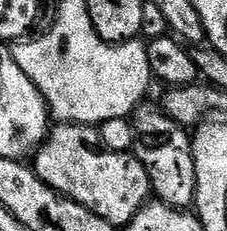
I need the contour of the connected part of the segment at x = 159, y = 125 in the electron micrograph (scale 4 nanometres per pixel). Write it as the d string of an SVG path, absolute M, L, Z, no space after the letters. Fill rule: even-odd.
M149 103L143 104L133 118L135 134L146 146L140 150L142 162L150 172L153 192L157 200L183 211L195 204L198 195L196 163L194 162L194 142L187 126L172 119L165 108Z

